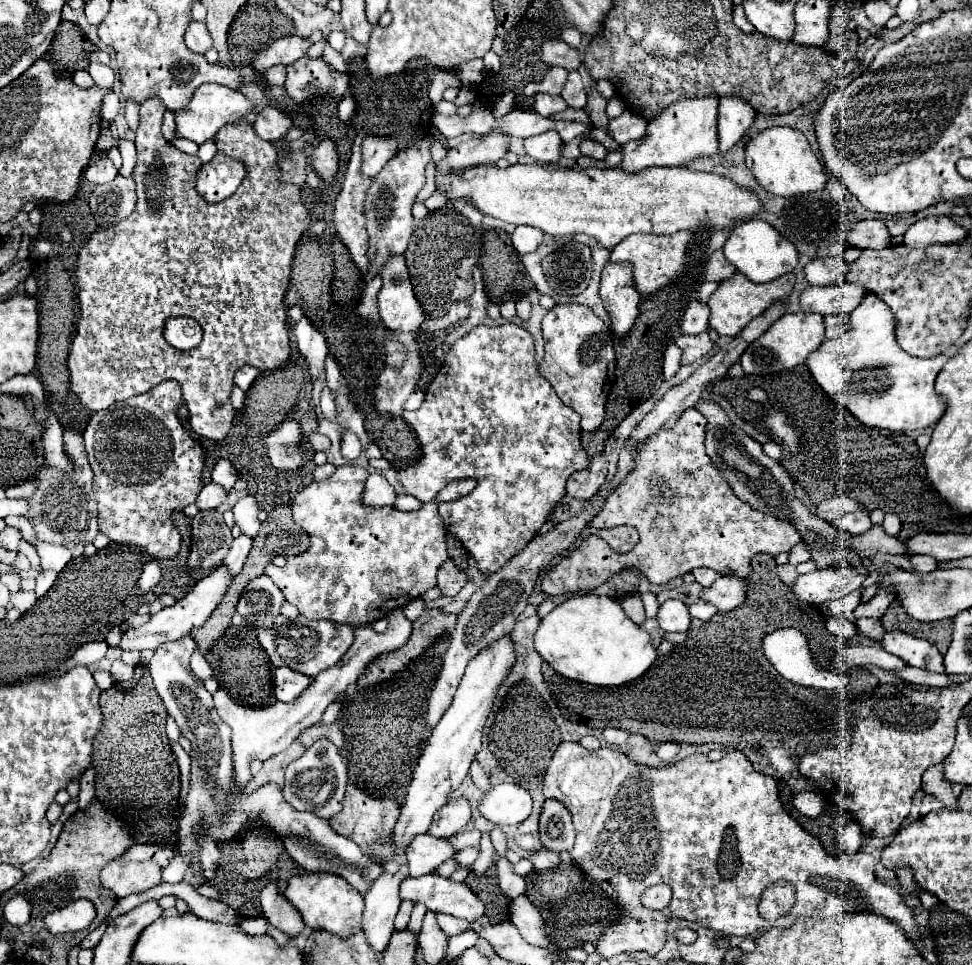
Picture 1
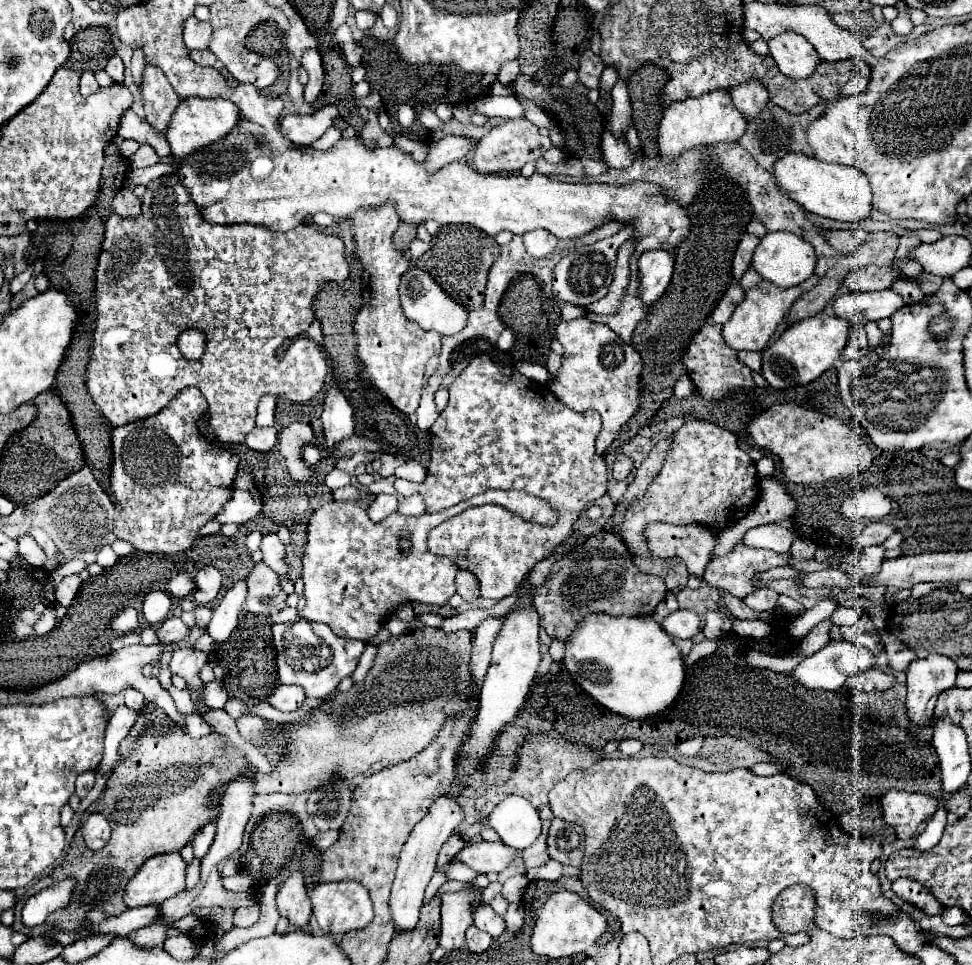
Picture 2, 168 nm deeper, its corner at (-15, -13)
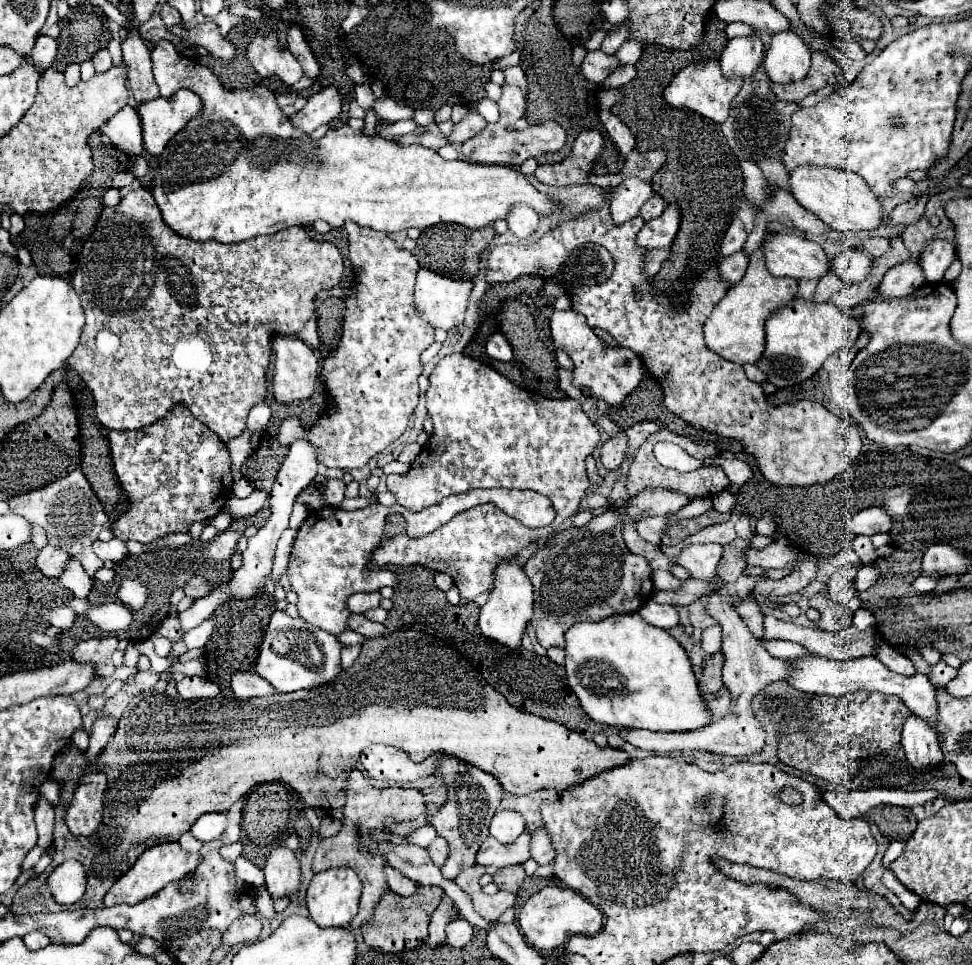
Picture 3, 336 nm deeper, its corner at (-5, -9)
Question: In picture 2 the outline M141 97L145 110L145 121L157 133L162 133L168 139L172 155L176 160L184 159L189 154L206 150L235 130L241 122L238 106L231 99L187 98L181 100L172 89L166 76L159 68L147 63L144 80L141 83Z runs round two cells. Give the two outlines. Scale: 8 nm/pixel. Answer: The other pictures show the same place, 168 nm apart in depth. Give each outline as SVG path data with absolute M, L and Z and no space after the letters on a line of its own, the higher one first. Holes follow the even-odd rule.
M151 63L146 64L141 87L141 97L144 100L143 107L146 114L145 121L157 133L166 135L169 123L181 99L172 89L172 85L170 85L166 76Z
M190 97L181 100L179 106L176 107L176 112L172 116L165 136L170 143L172 155L176 160L180 160L186 158L189 154L212 147L221 139L226 139L240 122L240 111L238 106L231 102L231 99Z

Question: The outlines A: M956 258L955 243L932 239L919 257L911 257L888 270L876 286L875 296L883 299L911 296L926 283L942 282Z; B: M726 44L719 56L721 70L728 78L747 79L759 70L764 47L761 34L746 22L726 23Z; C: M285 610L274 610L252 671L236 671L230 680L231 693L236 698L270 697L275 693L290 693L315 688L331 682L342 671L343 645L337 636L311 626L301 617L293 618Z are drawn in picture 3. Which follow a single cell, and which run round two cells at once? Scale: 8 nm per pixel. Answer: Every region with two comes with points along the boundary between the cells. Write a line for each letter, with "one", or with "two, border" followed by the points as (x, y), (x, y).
A: two, border (919, 257), (918, 263), (927, 282)
B: two, border (755, 33), (738, 35), (727, 40)
C: two, border (252, 671), (263, 677), (276, 692)

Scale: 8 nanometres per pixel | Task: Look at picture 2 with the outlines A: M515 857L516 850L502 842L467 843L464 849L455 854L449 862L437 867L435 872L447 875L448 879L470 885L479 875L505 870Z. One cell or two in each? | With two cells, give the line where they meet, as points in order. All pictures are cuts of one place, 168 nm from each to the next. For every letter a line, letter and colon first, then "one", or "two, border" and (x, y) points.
A: two, border (479, 874), (465, 863), (457, 861), (449, 868), (447, 875)

